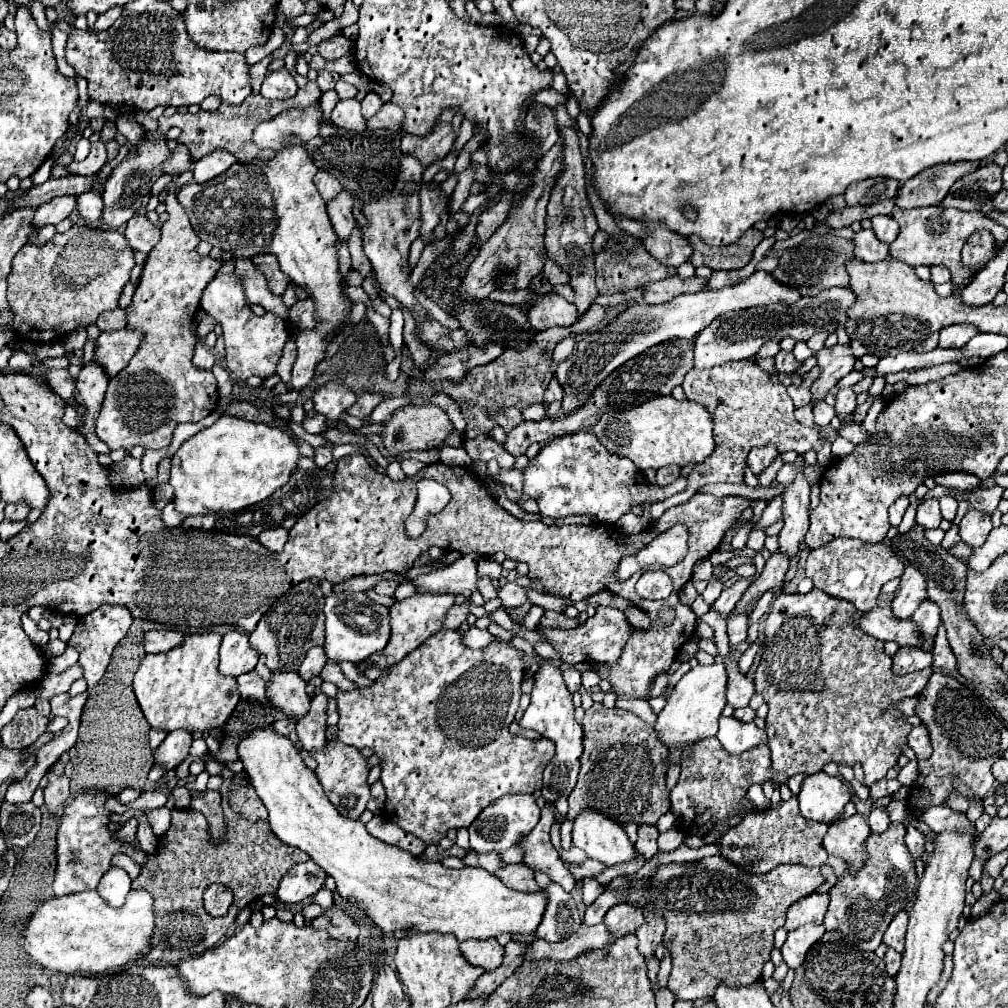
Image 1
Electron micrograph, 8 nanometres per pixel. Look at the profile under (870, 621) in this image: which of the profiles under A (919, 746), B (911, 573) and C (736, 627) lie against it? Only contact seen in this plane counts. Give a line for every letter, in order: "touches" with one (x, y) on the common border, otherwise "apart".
A: apart
B: touches (894, 616)
C: apart

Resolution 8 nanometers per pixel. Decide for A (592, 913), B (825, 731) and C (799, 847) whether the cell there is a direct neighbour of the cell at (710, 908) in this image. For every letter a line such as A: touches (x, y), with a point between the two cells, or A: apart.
A: touches (612, 893)
B: apart
C: touches (770, 870)

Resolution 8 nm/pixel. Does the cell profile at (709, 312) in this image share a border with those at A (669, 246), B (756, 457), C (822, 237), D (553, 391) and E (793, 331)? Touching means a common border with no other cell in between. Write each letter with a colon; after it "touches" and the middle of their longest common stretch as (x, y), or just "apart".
A: apart
B: apart
C: touches (786, 284)
D: touches (560, 385)
E: touches (746, 308)

